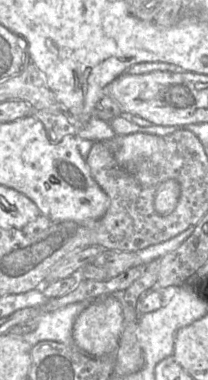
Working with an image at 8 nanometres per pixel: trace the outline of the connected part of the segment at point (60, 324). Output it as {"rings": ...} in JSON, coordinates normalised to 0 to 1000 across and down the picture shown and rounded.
{"rings":[[[394,792],[332,800],[269,818],[221,824],[183,839],[168,868],[106,884],[111,895],[168,911],[197,897],[264,897],[327,911],[356,911],[351,855],[375,829],[442,792]]]}

